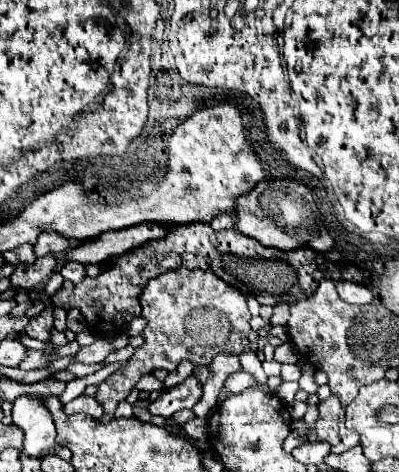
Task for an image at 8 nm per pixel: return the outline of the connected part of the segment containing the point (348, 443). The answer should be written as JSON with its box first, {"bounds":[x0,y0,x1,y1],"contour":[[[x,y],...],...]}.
{"bounds":[316,396,360,454],"contour":[[[330,396],[326,402],[318,406],[320,418],[316,422],[318,440],[328,442],[334,454],[340,454],[360,442],[360,436],[344,426],[344,408],[336,396]]]}

